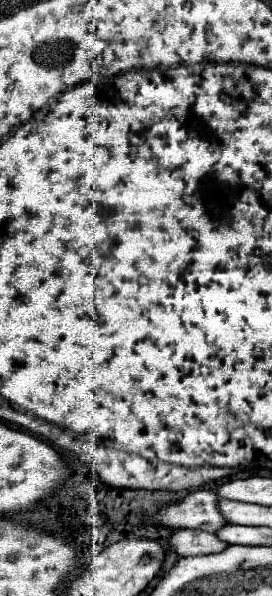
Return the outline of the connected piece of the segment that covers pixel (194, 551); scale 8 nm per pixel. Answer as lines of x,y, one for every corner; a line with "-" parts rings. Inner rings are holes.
179,529
171,535
171,545
175,551
183,557
187,555
207,555
207,553
221,553
229,545
227,541
219,539
215,533
209,531
191,531
191,529

